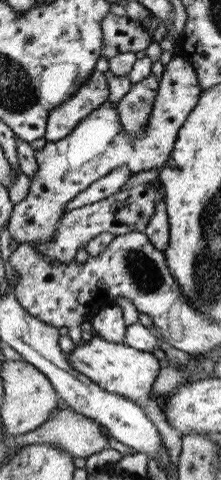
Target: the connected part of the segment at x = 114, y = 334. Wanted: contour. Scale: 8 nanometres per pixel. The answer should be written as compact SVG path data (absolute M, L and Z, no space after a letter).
M110 304L98 309L87 325L92 327L99 338L112 343L123 343L125 325L122 311L117 304Z

